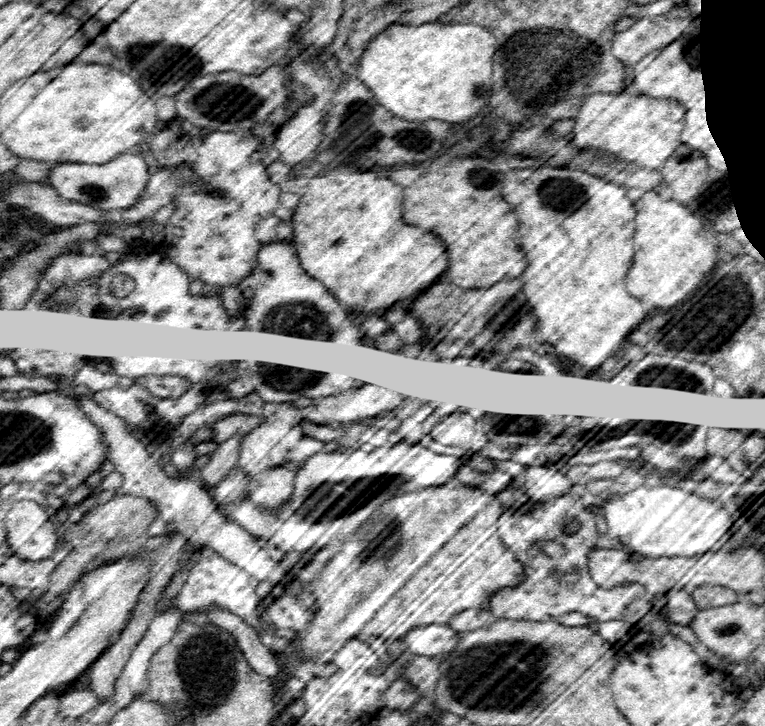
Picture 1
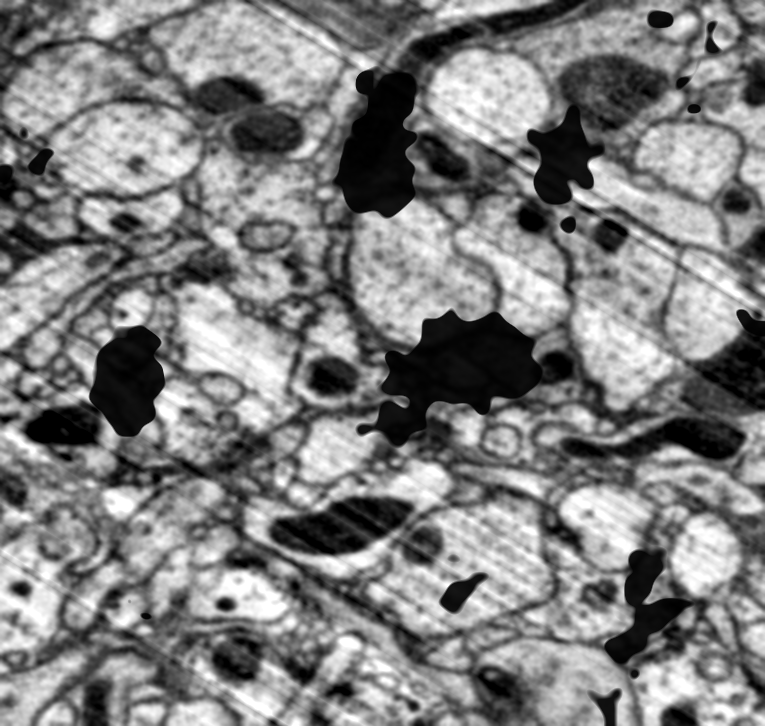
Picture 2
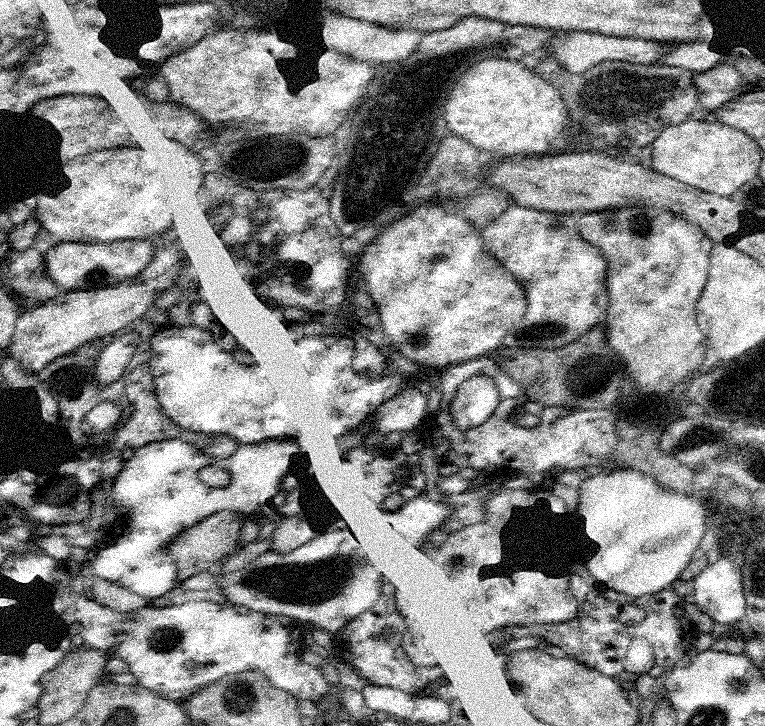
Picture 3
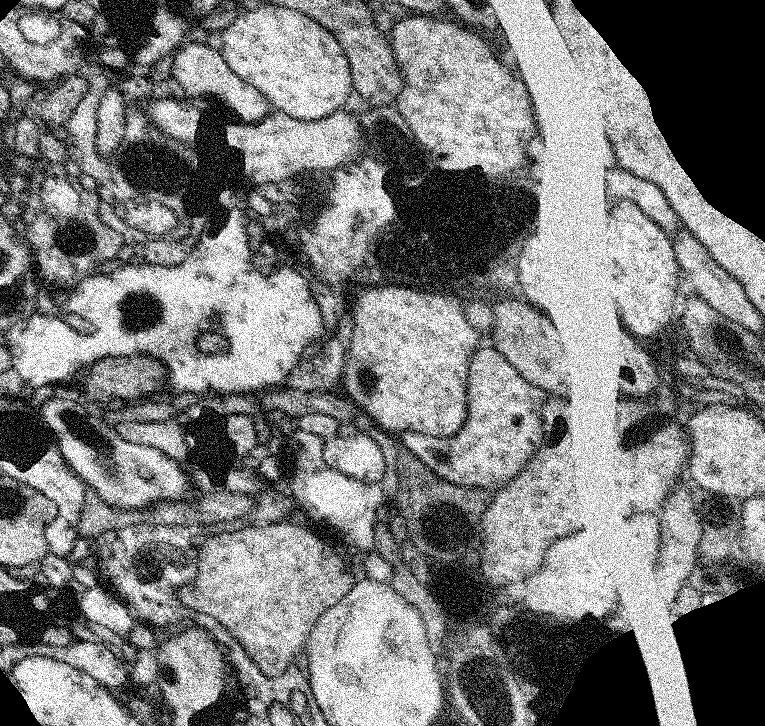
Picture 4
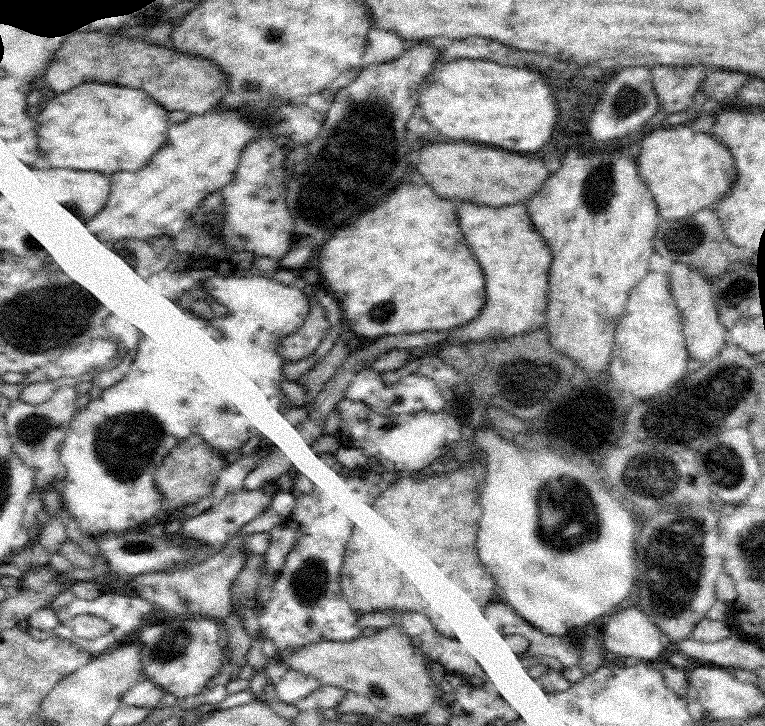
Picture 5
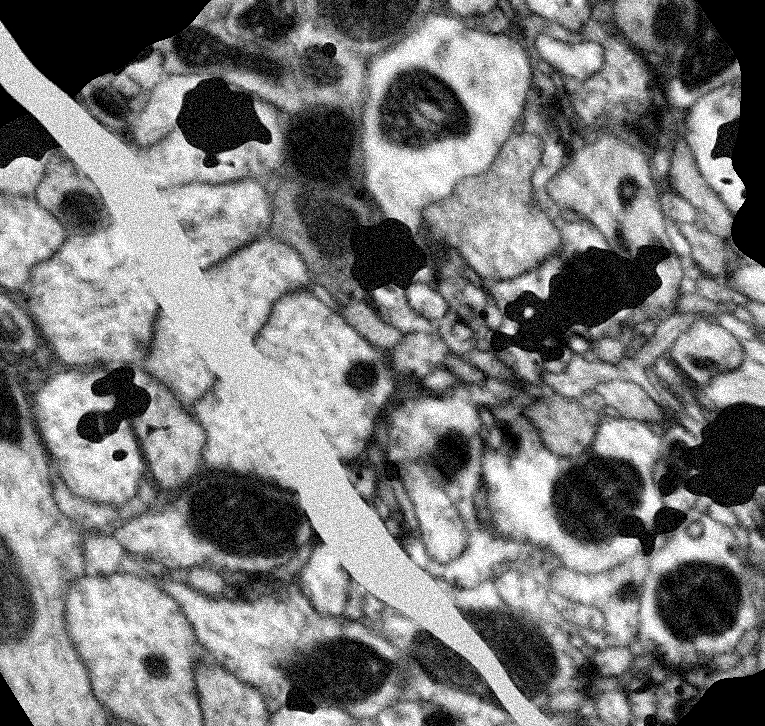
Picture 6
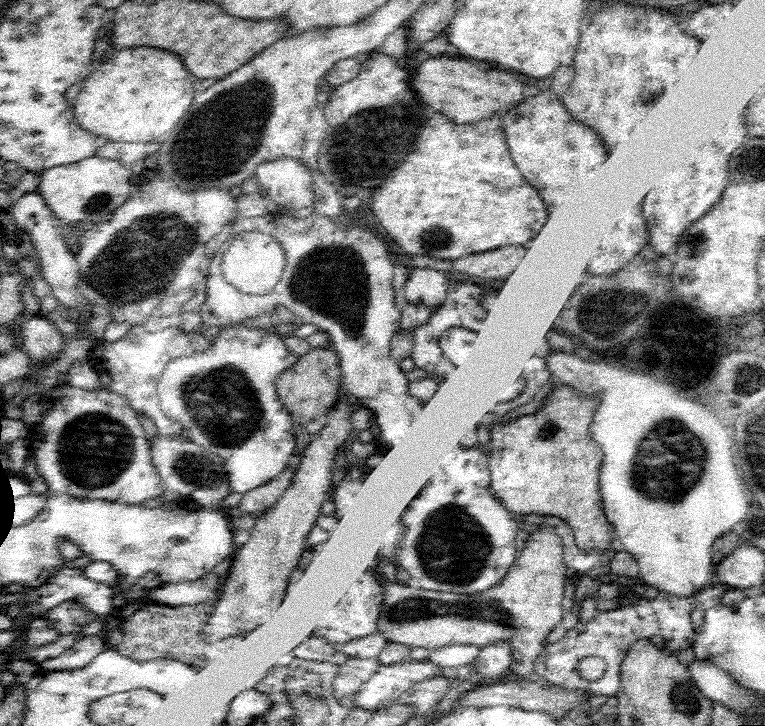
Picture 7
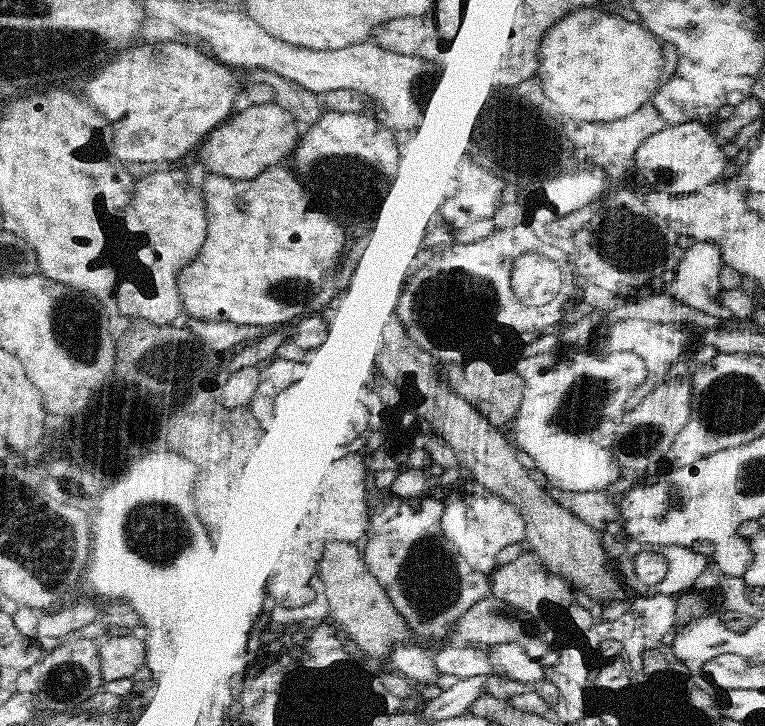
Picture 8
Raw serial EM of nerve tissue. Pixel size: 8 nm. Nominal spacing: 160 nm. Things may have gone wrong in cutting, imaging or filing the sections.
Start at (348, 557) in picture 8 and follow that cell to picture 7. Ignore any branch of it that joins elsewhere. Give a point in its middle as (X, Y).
(528, 605)

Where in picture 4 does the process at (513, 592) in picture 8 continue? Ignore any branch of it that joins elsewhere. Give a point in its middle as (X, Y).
(7, 516)

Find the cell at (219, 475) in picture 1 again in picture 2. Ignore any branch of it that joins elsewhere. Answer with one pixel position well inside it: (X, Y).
(282, 441)

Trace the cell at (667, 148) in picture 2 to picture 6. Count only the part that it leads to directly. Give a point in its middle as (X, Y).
(15, 232)

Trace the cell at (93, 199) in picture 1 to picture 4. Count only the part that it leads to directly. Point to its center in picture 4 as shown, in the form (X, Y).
(209, 84)

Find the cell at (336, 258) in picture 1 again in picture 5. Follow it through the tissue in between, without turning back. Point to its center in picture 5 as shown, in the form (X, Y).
(406, 266)

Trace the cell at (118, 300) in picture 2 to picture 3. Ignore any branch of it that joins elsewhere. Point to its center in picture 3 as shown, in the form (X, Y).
(115, 359)

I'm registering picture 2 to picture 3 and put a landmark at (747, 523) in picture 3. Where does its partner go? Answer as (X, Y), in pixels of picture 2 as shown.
(725, 512)

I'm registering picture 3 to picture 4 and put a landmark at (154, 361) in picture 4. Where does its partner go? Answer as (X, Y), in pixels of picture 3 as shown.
(235, 494)

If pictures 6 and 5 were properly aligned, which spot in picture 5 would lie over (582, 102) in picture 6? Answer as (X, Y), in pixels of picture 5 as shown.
(459, 685)

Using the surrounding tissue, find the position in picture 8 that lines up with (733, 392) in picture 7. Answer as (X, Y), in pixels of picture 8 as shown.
(72, 484)

